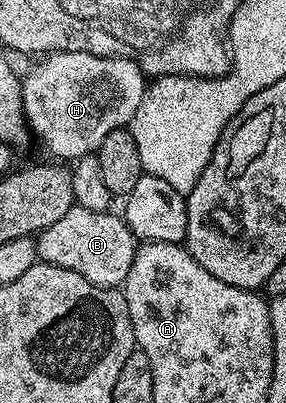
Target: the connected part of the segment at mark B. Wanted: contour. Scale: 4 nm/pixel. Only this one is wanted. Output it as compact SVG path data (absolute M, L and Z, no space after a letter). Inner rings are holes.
M78 205L71 207L61 221L49 225L49 229L40 231L35 239L35 254L42 262L52 263L61 269L73 269L73 273L81 273L85 281L93 281L98 287L122 288L125 277L129 277L129 265L133 265L133 257L137 240L127 227L126 219L118 214L111 215L110 210L90 211Z

